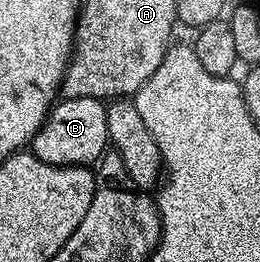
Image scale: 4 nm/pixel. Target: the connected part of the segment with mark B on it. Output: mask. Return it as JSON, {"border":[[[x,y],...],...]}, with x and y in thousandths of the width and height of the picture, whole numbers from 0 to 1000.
{"border":[[[242,374],[215,385],[196,431],[119,523],[115,584],[138,588],[173,626],[208,634],[350,634],[415,584],[408,401],[377,374]]]}

